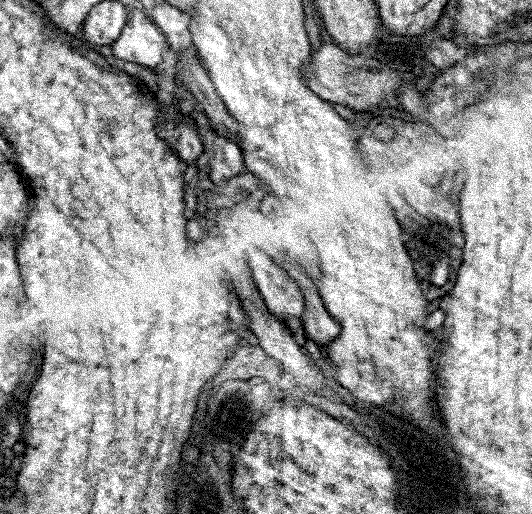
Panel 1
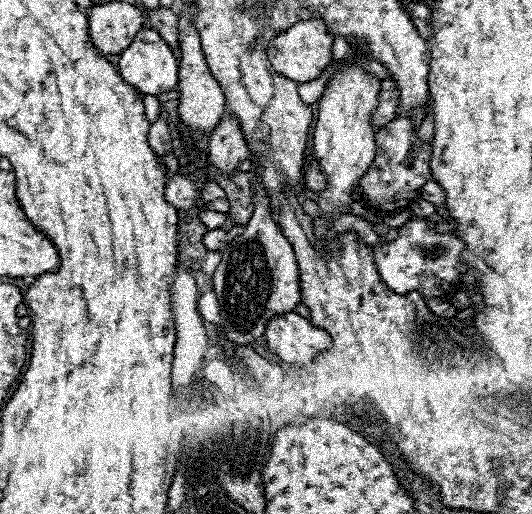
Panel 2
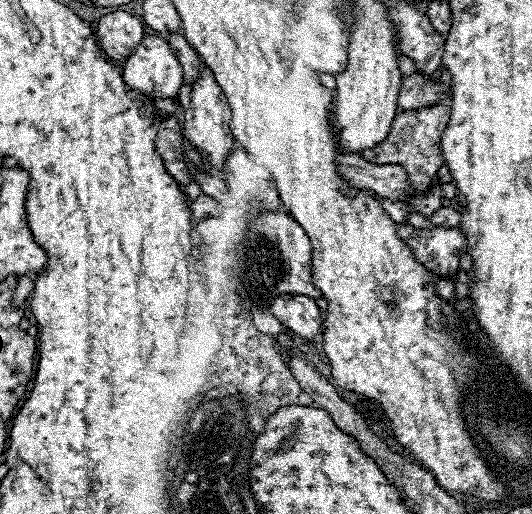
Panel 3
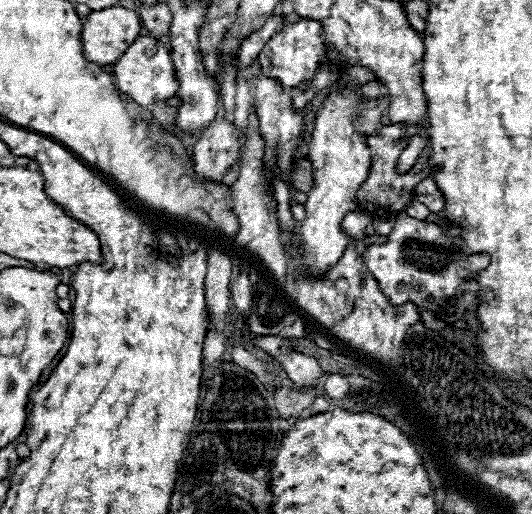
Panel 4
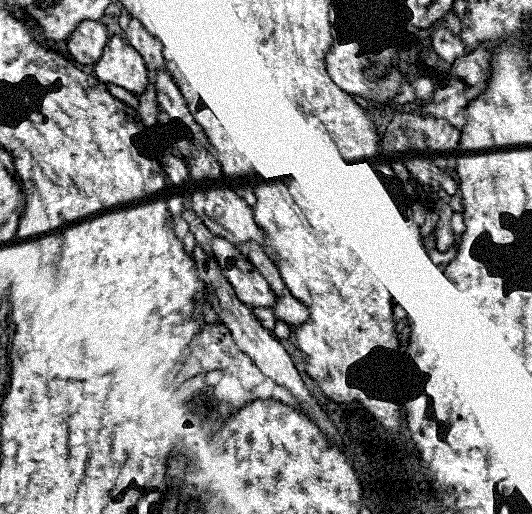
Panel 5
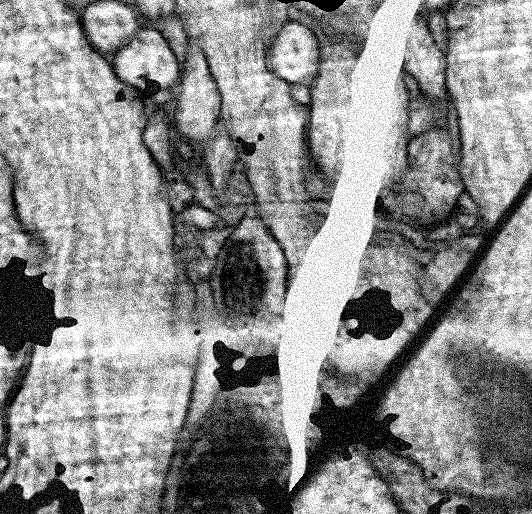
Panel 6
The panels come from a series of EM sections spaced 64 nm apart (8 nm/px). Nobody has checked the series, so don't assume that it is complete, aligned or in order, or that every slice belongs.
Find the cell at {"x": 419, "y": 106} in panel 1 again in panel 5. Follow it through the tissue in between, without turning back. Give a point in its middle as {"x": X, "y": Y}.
{"x": 423, "y": 86}

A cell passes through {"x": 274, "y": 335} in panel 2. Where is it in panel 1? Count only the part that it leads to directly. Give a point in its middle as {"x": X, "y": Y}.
{"x": 282, "y": 293}

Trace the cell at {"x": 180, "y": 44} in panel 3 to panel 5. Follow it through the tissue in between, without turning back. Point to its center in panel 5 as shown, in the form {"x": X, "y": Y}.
{"x": 170, "y": 101}

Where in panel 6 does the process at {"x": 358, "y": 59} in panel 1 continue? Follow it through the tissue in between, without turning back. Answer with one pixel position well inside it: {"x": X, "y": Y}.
{"x": 294, "y": 54}

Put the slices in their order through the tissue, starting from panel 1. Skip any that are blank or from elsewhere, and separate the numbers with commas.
1, 5, 3, 6, 2, 4

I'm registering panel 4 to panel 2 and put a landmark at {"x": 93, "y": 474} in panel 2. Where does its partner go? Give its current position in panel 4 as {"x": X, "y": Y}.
{"x": 97, "y": 472}

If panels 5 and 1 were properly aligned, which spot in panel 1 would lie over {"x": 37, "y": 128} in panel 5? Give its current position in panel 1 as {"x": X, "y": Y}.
{"x": 46, "y": 118}

